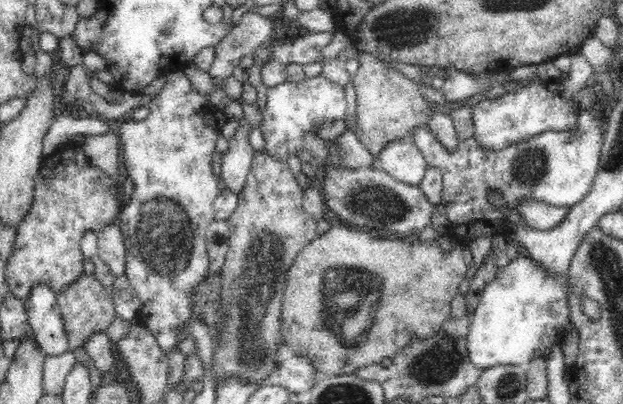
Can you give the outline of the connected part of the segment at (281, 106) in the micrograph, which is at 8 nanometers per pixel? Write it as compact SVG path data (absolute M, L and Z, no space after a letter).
M305 78L301 83L286 82L267 89L267 102L261 109L263 120L259 126L265 136L265 151L279 161L287 161L289 155L297 156L298 150L305 149L303 136L314 132L325 120L345 119L348 109L345 87L331 83L326 78Z

